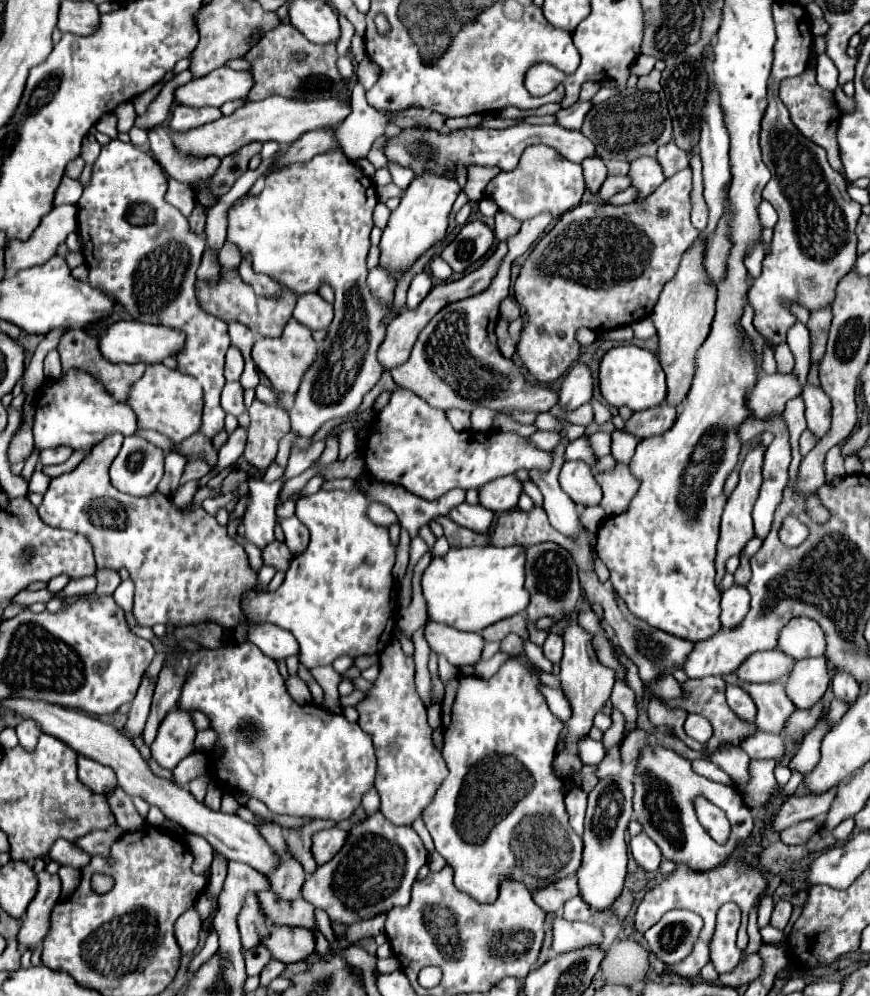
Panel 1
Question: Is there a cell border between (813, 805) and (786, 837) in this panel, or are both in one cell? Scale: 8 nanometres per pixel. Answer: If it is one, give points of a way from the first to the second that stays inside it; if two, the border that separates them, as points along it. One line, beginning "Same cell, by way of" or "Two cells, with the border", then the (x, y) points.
Two cells, with the border (779, 833), (782, 830), (786, 830), (786, 828), (789, 828), (790, 826), (797, 824), (798, 822), (803, 822), (806, 820), (819, 821)

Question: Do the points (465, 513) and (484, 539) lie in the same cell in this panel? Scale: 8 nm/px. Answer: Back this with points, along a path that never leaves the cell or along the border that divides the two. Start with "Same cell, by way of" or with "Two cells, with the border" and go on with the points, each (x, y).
Two cells, with the border (449, 517), (456, 524), (458, 524), (458, 526), (469, 528), (470, 530), (477, 532), (478, 534), (483, 534), (487, 532)

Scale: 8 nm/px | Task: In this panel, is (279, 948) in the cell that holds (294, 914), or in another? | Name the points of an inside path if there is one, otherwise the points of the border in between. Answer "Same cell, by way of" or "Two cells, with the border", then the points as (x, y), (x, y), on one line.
Two cells, with the border (268, 923), (281, 925), (285, 924), (293, 927), (309, 928), (313, 932), (315, 938), (315, 954)

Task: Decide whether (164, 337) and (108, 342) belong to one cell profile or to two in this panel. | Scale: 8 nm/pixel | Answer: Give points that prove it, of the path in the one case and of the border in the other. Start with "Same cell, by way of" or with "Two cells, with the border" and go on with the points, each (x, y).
Same cell, by way of (137, 342)

